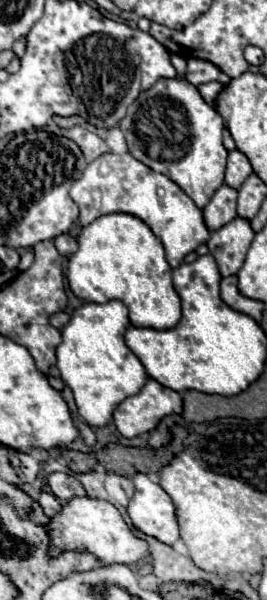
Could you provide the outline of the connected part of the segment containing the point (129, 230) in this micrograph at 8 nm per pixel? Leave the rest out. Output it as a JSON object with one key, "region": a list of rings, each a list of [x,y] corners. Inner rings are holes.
{"region":[[[125,213],[103,215],[79,233],[79,249],[71,255],[67,267],[71,291],[89,303],[107,303],[119,299],[129,309],[133,327],[157,331],[173,329],[181,319],[181,303],[173,289],[171,267],[165,261],[161,241],[137,217]]]}

